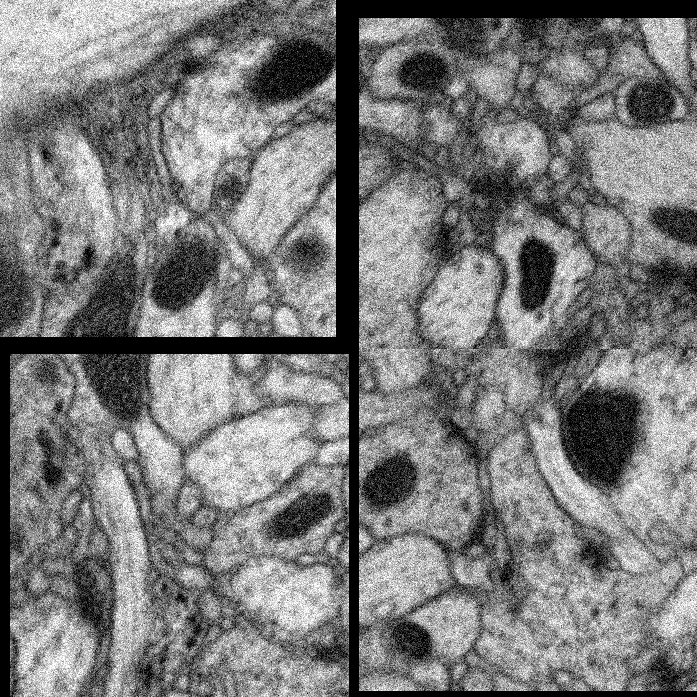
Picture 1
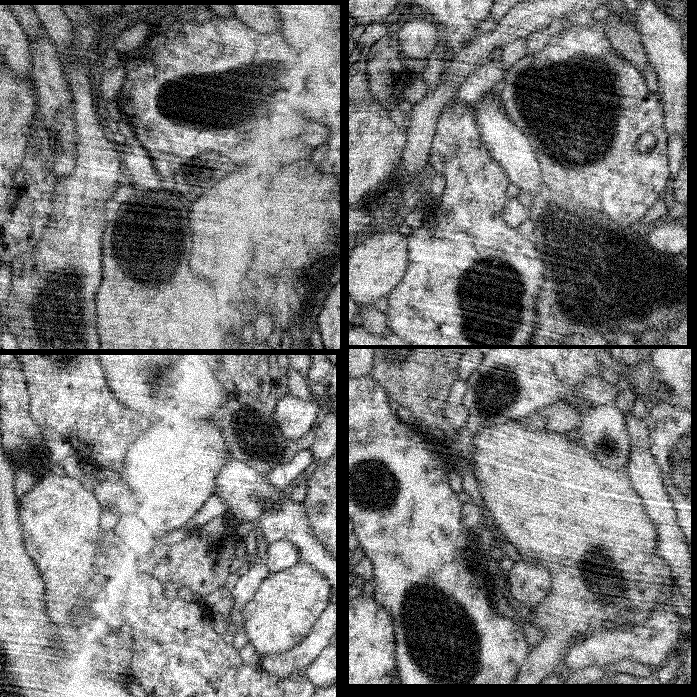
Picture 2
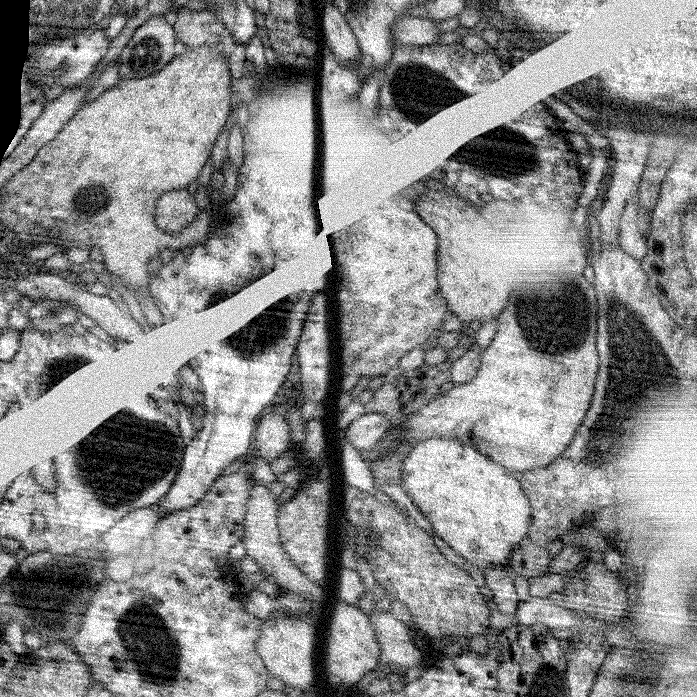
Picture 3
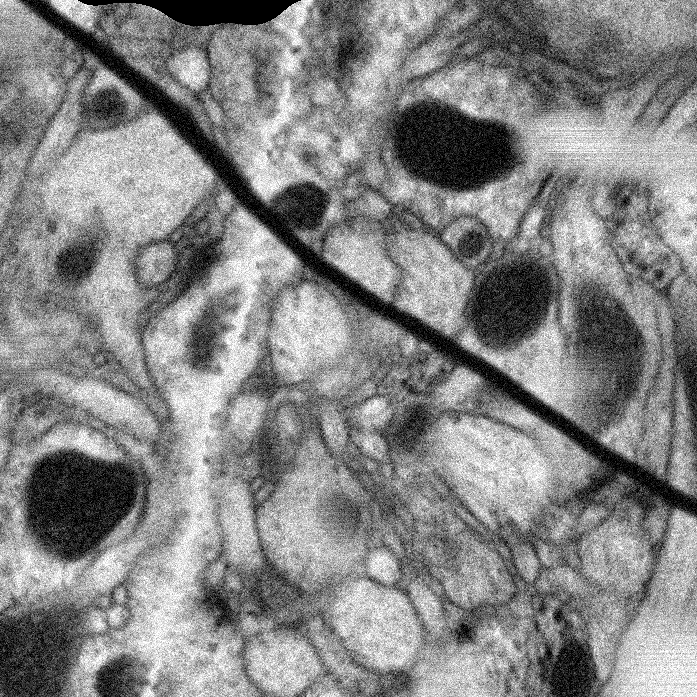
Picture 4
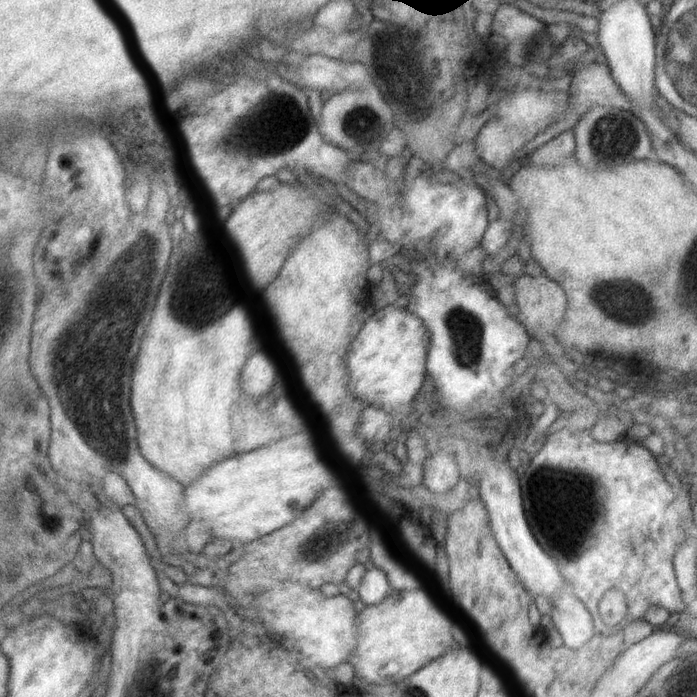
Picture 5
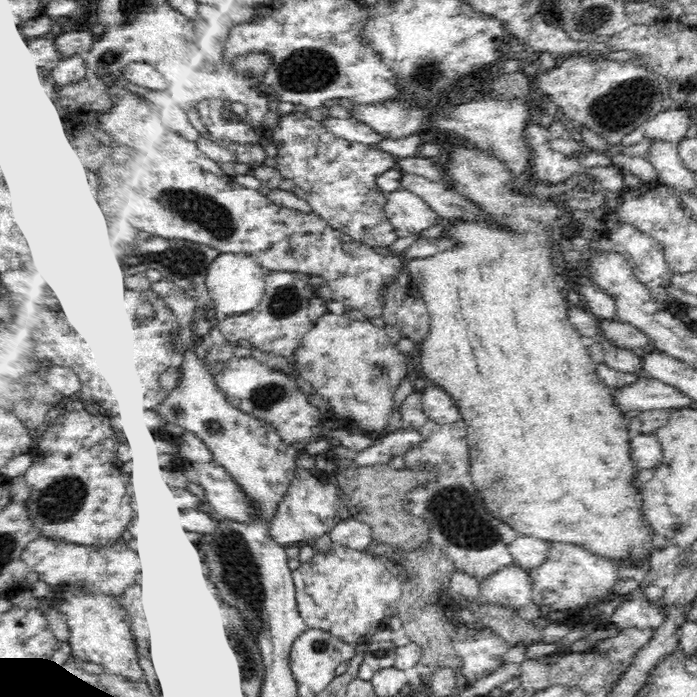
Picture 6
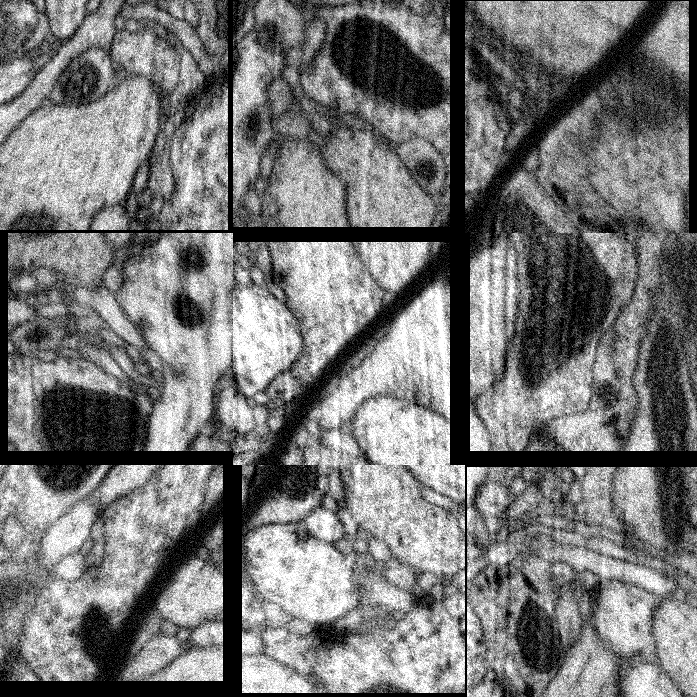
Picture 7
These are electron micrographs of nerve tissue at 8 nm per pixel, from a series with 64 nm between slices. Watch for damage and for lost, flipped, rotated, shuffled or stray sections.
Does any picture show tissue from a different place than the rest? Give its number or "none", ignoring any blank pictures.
6

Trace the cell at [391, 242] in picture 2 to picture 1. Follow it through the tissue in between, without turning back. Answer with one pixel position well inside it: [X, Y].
[442, 630]

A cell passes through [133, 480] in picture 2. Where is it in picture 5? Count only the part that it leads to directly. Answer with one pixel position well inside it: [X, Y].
[253, 494]

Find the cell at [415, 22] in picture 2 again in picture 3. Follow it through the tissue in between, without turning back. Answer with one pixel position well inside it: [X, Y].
[273, 433]

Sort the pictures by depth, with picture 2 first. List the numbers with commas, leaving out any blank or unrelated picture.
2, 4, 3, 7, 5, 1

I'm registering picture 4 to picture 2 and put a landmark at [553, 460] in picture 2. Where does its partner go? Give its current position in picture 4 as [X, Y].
[162, 130]

